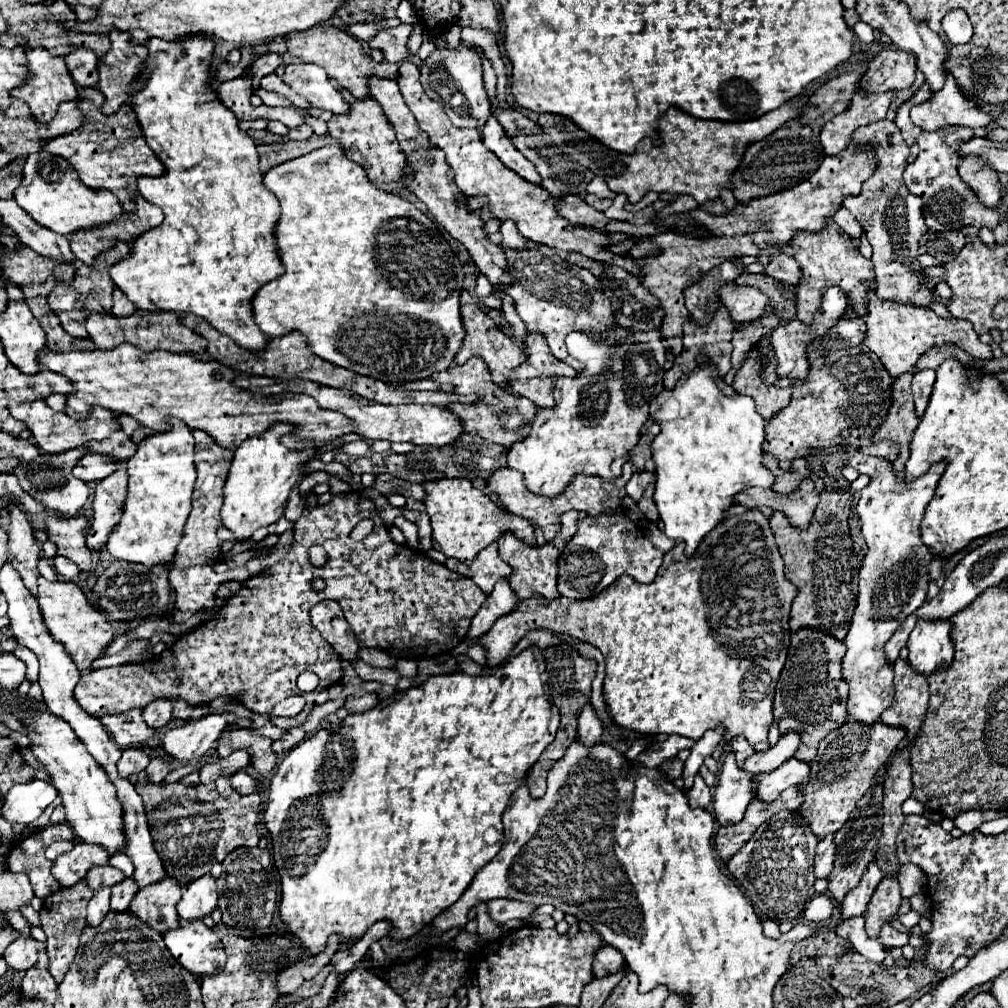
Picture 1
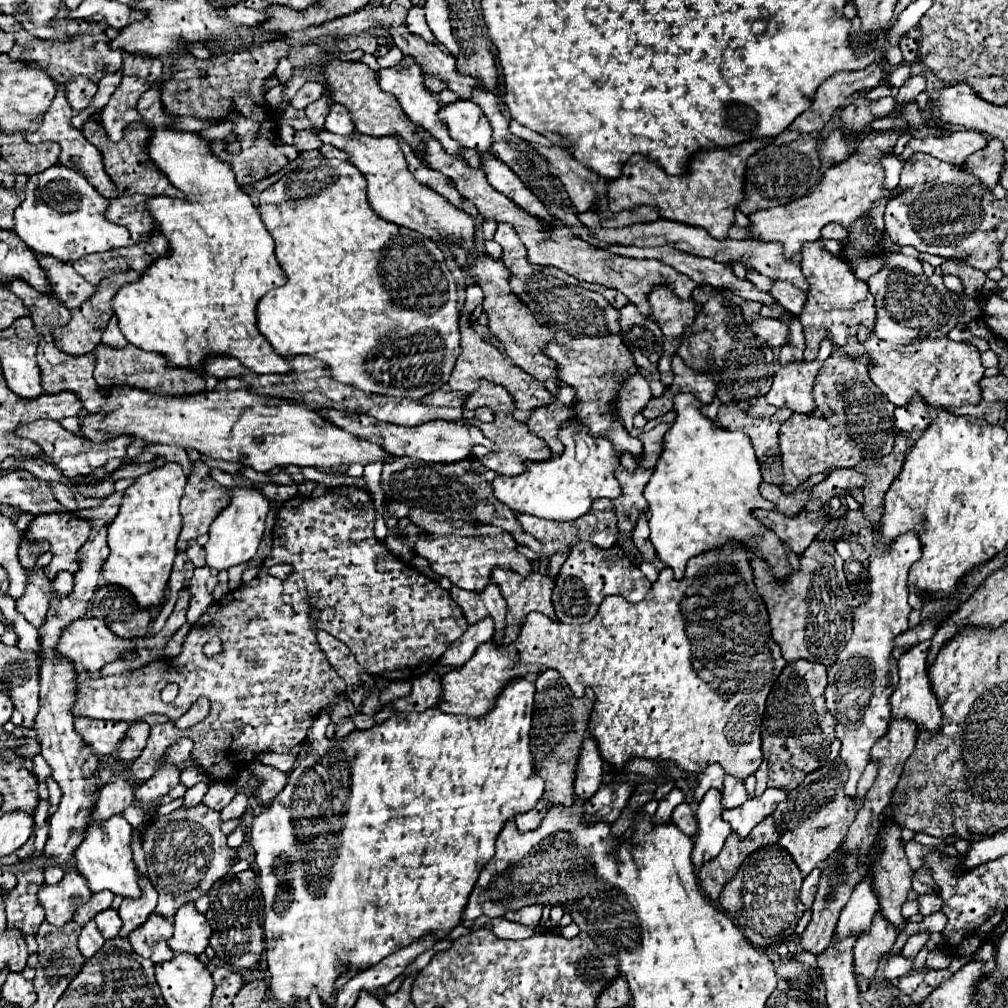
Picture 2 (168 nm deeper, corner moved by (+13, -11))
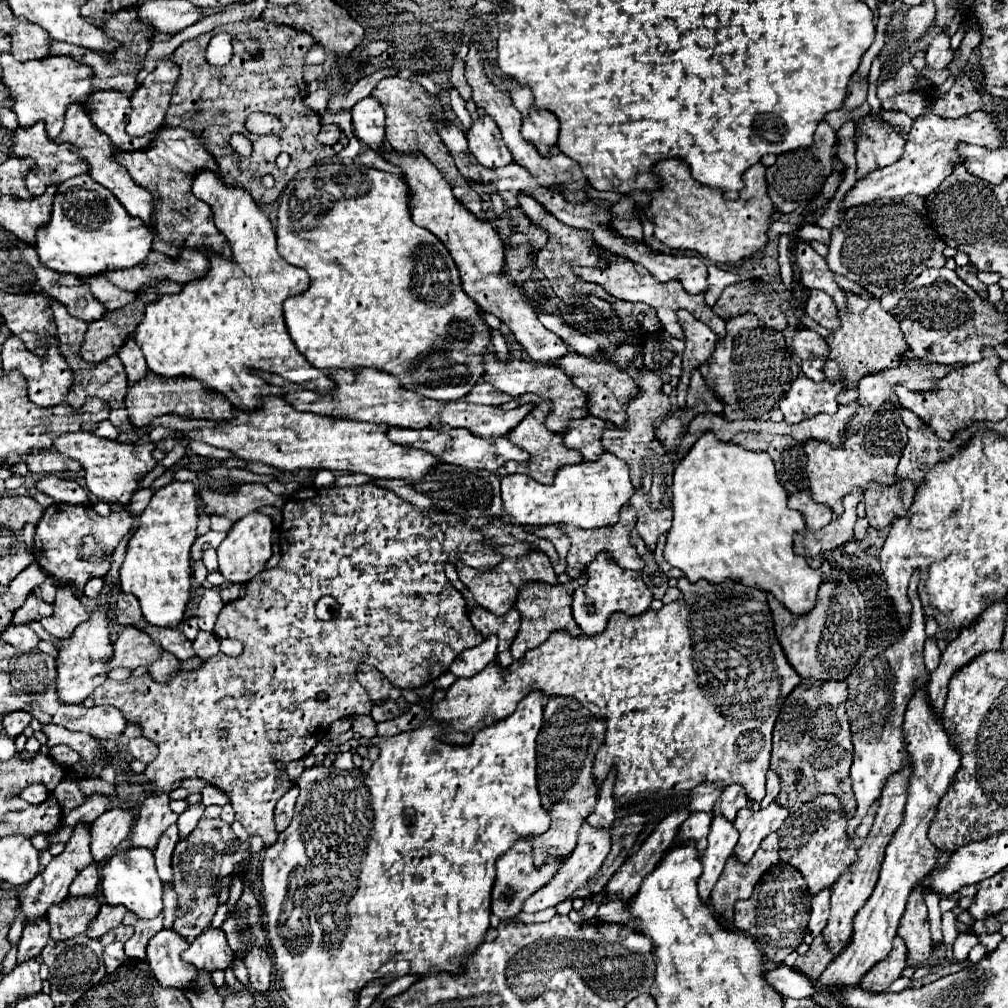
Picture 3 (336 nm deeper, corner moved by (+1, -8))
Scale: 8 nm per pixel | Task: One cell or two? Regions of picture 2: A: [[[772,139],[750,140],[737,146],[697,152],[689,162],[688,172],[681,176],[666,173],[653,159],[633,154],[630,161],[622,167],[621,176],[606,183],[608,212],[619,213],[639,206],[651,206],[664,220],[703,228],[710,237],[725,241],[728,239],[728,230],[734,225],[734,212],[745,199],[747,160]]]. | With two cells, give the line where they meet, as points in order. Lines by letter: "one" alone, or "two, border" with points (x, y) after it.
A: one

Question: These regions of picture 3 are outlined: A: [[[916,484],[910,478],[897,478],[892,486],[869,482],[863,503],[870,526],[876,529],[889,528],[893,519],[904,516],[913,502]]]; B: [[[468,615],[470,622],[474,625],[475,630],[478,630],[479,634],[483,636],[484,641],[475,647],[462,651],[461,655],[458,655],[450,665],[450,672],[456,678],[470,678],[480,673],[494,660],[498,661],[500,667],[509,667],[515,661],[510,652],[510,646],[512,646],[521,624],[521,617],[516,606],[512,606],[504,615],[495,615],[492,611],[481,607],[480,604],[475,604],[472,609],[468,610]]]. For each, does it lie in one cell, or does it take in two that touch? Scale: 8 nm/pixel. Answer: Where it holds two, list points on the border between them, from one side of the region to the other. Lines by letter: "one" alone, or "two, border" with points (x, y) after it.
A: one
B: two, border (484, 638), (488, 634), (493, 633), (497, 637), (496, 659)

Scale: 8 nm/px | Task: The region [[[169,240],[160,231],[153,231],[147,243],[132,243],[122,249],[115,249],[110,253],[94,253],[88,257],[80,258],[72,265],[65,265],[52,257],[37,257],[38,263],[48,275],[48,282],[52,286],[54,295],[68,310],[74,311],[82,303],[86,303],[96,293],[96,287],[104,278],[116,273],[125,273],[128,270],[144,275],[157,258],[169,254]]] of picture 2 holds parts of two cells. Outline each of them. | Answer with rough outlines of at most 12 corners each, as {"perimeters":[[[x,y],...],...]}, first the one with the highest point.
{"perimeters":[[[153,231],[147,243],[94,253],[72,266],[86,281],[128,270],[144,275],[169,254],[169,240]],[[37,257],[54,295],[74,311],[96,293],[96,286],[72,265]]]}

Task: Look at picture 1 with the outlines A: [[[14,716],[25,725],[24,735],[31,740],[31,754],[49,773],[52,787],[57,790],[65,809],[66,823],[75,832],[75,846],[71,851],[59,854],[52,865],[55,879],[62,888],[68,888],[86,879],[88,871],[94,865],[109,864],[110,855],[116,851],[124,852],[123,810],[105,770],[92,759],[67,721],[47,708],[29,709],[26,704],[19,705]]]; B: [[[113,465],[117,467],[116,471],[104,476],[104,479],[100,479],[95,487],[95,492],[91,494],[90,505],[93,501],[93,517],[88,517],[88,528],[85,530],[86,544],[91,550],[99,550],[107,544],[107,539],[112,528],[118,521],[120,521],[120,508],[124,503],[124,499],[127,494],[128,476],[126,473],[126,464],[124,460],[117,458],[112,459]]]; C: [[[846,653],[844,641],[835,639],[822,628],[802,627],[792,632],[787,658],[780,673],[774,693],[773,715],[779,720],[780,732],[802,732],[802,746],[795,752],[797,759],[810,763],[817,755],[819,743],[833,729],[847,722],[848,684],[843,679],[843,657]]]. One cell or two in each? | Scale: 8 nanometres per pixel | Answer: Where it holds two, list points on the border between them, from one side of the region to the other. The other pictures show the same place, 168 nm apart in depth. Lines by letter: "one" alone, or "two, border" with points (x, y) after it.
A: two, border (76, 839), (100, 844), (111, 854)
B: one
C: one

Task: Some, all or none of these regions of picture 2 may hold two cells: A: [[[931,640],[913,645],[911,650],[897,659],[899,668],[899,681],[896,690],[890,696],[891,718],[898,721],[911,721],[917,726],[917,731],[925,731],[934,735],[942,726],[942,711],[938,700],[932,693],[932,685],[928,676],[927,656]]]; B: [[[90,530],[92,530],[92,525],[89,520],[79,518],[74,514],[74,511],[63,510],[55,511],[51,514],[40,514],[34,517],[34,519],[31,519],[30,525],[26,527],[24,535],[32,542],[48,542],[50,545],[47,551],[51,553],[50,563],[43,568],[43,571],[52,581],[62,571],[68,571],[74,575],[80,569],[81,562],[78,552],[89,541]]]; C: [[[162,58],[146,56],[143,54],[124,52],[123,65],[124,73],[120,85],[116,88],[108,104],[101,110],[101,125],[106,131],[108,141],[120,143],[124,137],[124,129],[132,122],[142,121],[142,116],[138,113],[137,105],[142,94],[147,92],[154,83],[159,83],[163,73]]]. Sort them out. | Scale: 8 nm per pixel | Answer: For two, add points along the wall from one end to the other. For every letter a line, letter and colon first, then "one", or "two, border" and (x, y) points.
A: one
B: one
C: one

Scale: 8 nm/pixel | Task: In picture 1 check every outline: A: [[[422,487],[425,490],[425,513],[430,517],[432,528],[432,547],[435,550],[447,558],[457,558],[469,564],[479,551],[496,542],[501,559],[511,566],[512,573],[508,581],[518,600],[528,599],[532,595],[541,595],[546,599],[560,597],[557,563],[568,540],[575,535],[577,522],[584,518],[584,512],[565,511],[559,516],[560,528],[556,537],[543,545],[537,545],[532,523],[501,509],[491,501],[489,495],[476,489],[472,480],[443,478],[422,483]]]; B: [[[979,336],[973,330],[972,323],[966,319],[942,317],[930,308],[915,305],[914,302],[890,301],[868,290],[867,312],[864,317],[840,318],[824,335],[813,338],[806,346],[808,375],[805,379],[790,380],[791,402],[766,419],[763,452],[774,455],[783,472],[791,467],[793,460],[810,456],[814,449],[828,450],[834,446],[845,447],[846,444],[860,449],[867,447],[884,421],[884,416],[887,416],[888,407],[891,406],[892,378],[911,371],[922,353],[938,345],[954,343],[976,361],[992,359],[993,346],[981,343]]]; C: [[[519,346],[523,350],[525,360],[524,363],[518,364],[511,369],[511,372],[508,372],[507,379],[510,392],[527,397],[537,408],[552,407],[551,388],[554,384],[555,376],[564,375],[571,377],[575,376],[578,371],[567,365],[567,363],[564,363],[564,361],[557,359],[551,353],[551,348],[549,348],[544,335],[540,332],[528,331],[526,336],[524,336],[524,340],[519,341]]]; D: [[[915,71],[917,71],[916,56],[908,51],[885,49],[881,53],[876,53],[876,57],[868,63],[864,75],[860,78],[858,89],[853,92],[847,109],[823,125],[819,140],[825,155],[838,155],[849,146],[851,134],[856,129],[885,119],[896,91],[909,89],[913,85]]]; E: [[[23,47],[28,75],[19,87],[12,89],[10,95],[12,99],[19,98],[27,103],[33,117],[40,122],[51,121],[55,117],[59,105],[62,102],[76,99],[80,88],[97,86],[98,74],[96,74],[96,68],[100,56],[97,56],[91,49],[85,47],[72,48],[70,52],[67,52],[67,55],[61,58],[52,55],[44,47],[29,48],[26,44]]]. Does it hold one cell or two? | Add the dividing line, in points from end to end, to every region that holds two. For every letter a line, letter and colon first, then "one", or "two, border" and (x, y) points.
A: two, border (496, 542), (505, 530), (510, 530), (527, 543), (534, 543)
B: two, border (863, 317), (865, 328), (863, 330), (862, 342), (878, 358), (892, 377)
C: one
D: two, border (858, 88), (865, 88), (869, 91), (892, 89), (895, 92)
E: two, border (62, 58), (71, 78), (79, 88)

